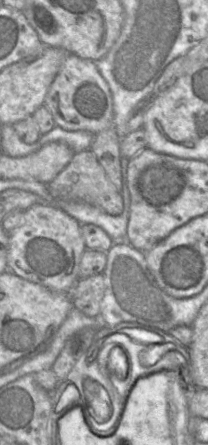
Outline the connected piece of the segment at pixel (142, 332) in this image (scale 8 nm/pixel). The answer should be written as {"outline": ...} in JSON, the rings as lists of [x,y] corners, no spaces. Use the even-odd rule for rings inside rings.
{"outline":[[[122,322],[115,326],[102,325],[96,330],[87,352],[77,361],[67,376],[67,381],[73,383],[79,390],[80,398],[86,395],[84,380],[92,379],[101,384],[106,391],[109,388],[118,388],[122,396],[126,390],[131,390],[135,382],[143,376],[161,370],[174,370],[179,373],[183,365],[188,367],[188,349],[182,345],[174,336],[146,324],[137,322]],[[115,346],[121,346],[127,351],[129,361],[128,375],[121,379],[108,369],[108,357]]]}

